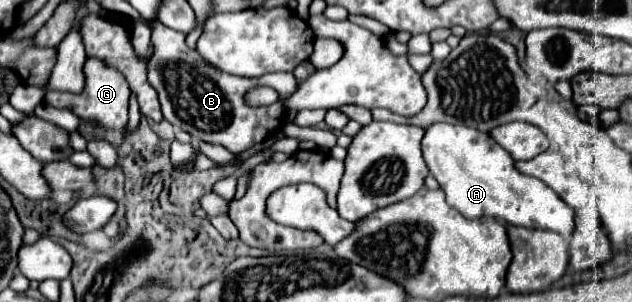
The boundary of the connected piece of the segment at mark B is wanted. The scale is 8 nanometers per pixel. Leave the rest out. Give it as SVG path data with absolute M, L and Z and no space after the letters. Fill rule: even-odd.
M146 21L152 27L152 57L148 61L148 79L156 89L162 105L164 119L182 131L190 133L194 139L222 145L230 153L240 155L242 151L252 149L262 143L278 129L282 129L286 119L286 99L298 89L298 81L292 73L268 73L262 77L236 77L216 67L208 65L196 51L188 49L182 33L164 27L156 21ZM264 83L274 87L280 99L274 105L252 109L242 101L242 95L254 85Z

